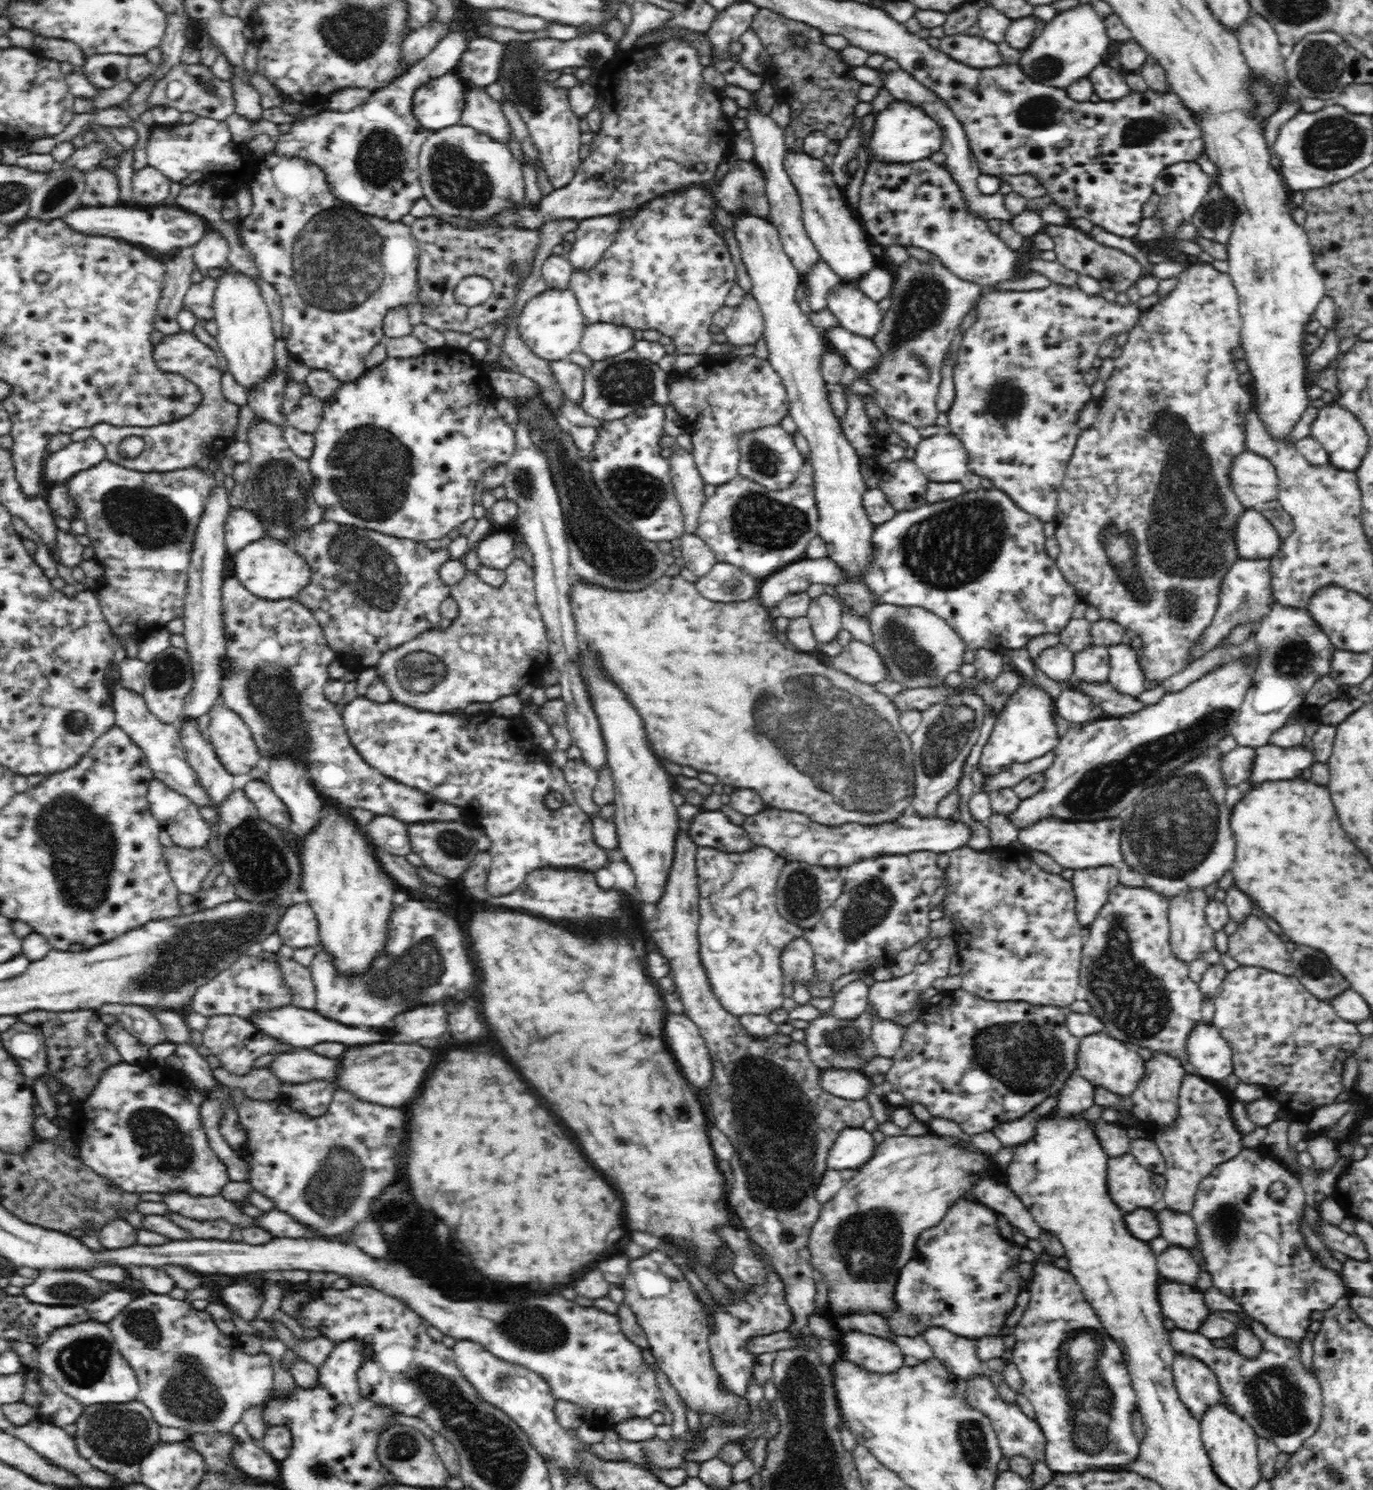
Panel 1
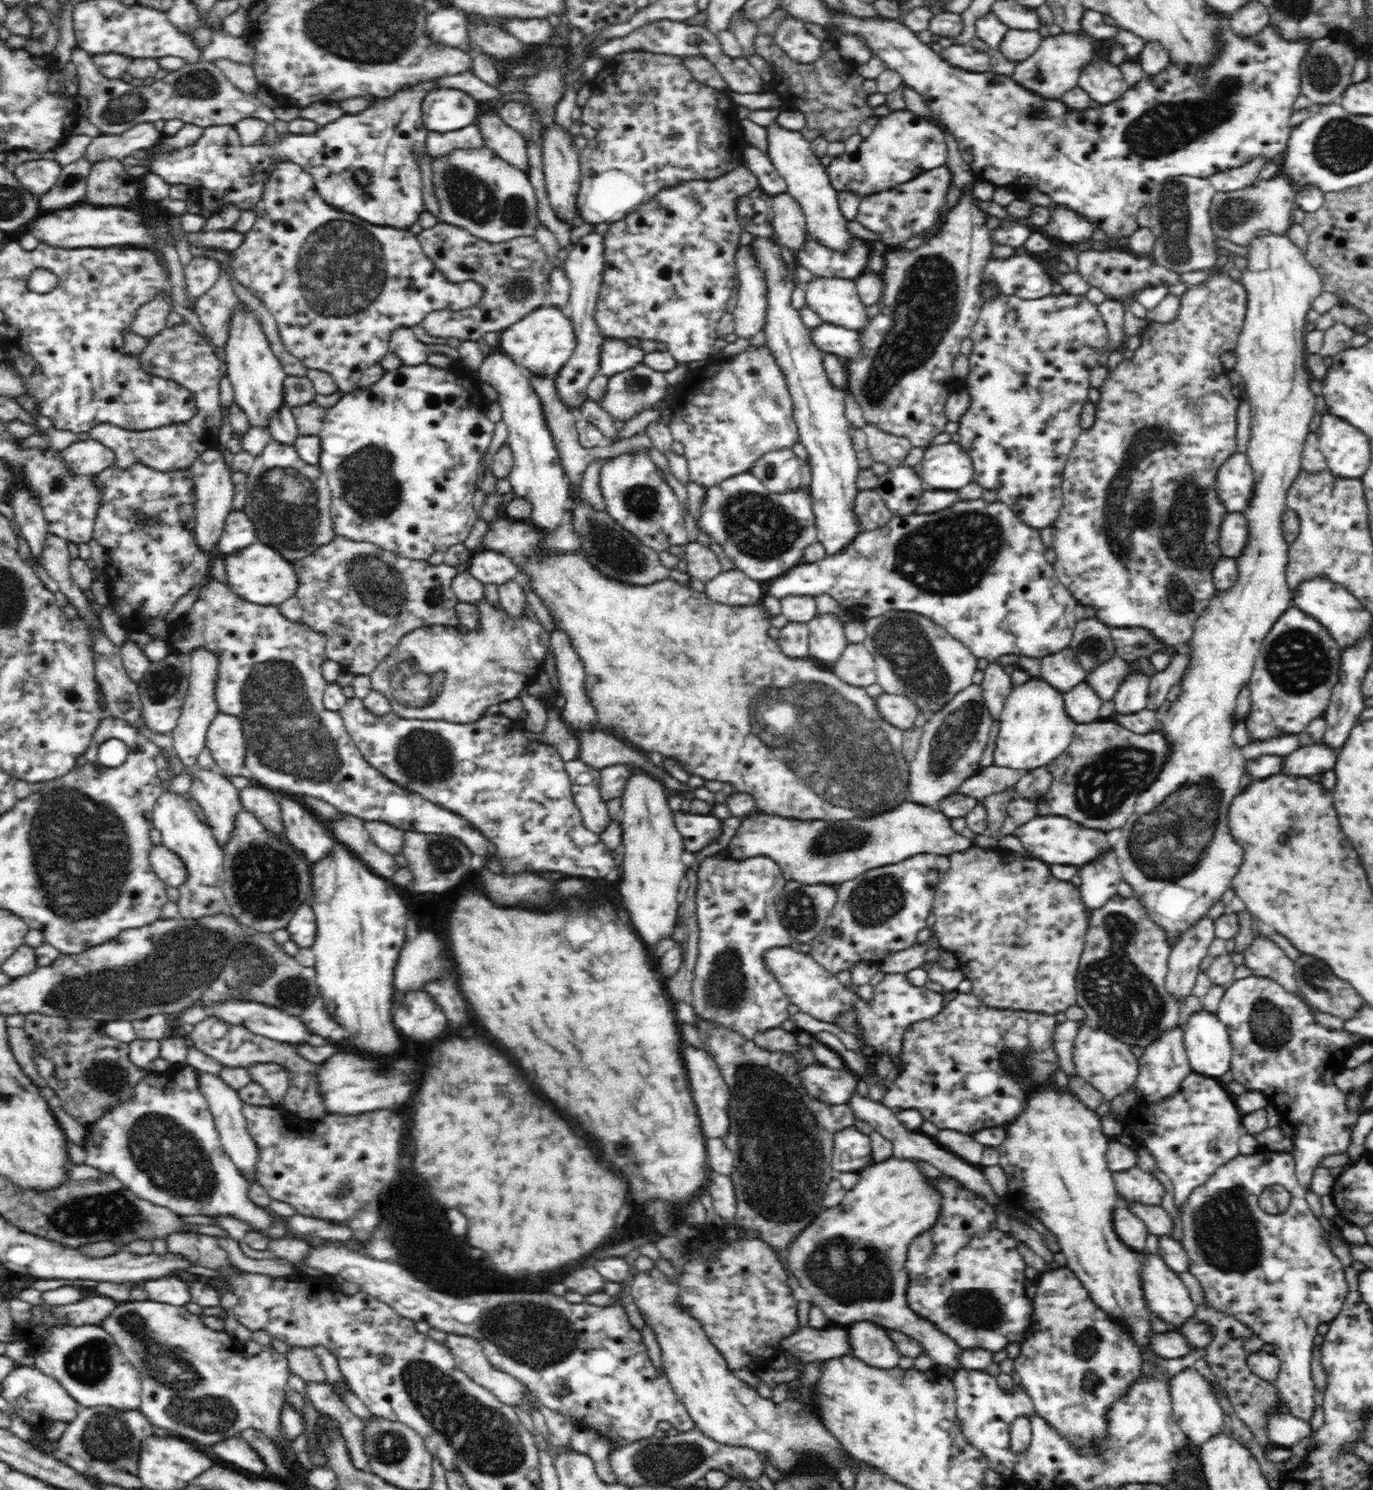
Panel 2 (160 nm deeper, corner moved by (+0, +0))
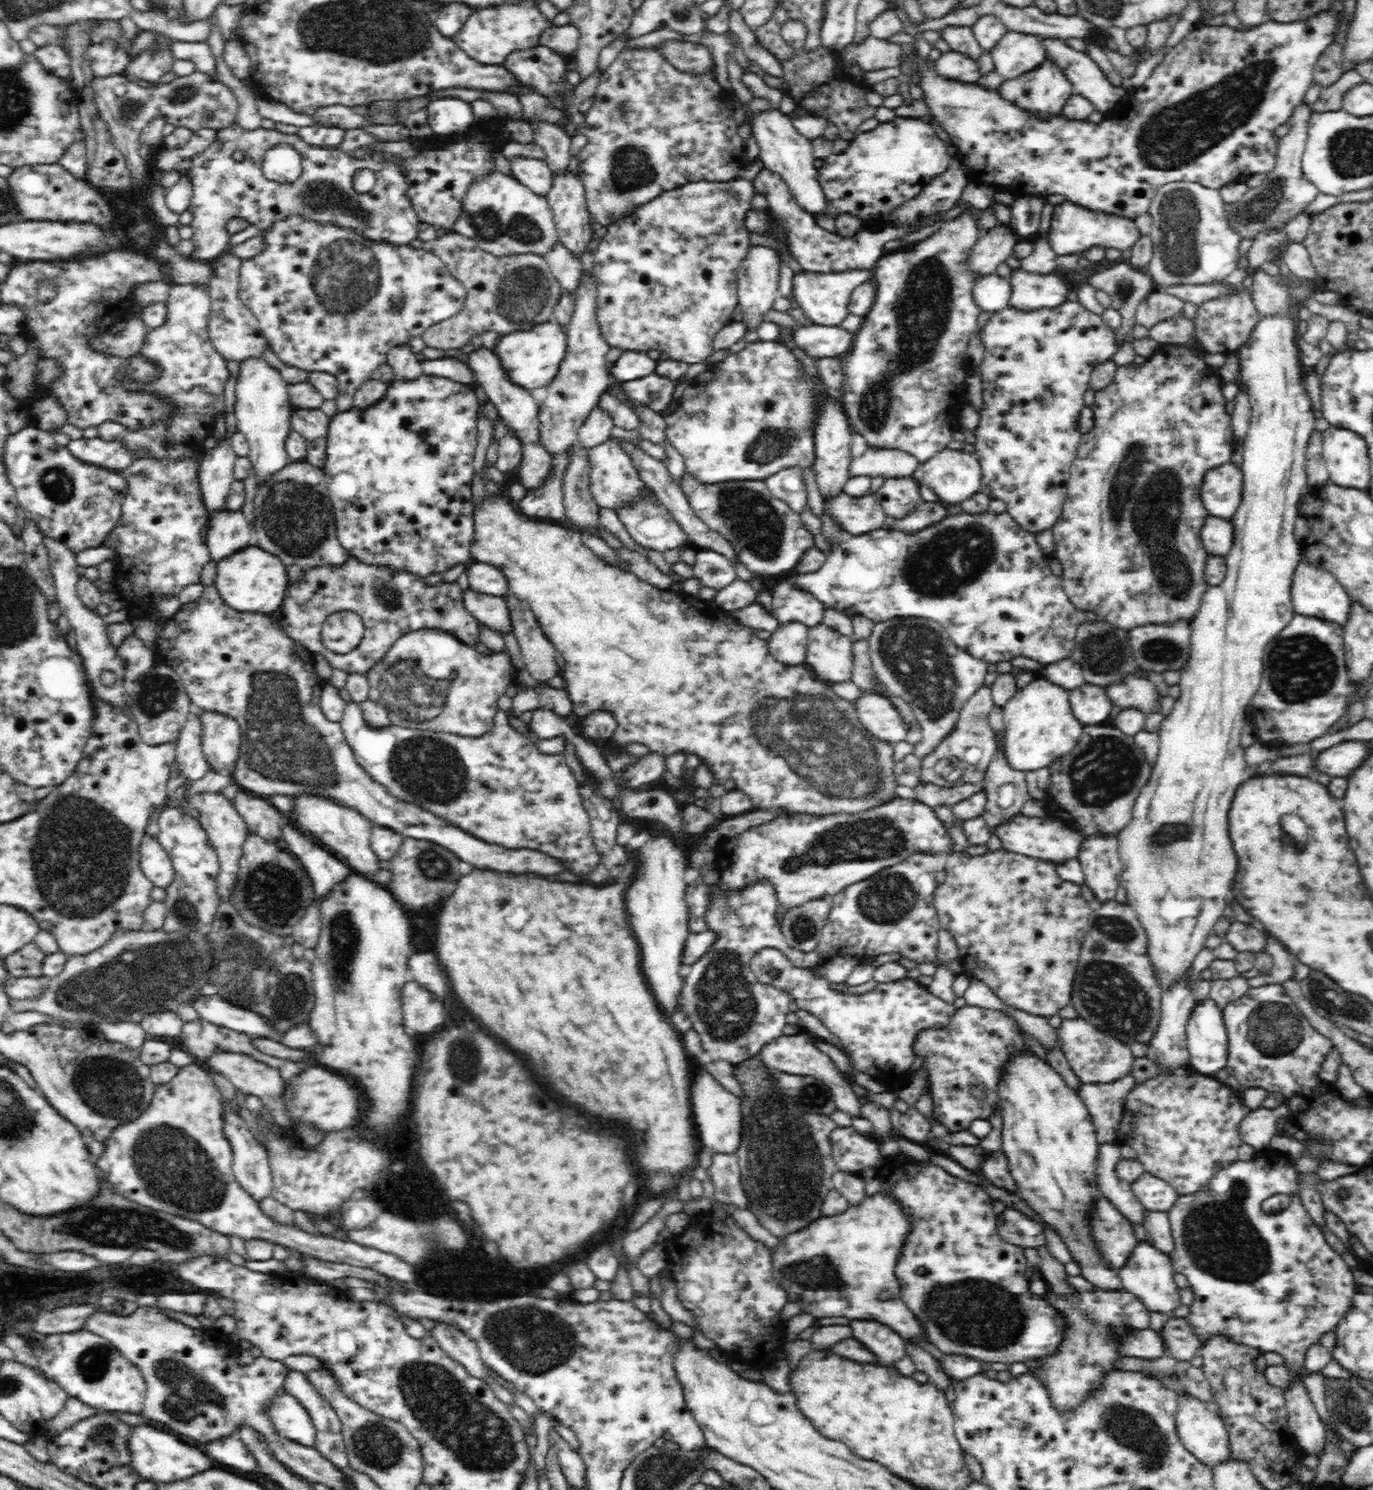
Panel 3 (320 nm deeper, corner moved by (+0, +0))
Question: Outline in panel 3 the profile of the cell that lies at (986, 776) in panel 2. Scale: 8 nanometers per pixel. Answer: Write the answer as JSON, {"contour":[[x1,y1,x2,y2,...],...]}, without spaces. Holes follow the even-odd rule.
{"contour":[[984,780,980,782,965,782,952,788,941,787,934,784,919,784,914,787,916,799,924,804,934,807,937,805,953,805,957,802,970,799,974,794,985,790]]}

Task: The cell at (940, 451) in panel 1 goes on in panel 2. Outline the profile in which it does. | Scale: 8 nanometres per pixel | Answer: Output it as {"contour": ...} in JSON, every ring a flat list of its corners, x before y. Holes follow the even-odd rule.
{"contour":[[952,441,930,444,923,449,922,486,930,489,958,490,972,481,971,458,961,445]]}

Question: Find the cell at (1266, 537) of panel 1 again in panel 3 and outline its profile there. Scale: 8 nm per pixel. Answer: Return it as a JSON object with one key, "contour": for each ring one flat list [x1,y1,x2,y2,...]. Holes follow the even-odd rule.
{"contour":[[1208,517,1201,534,1210,556,1224,557,1230,553,1234,545,1235,531,1230,519]]}

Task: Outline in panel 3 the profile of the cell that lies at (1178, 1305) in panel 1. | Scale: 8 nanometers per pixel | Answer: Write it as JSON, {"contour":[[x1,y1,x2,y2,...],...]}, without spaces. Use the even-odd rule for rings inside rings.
{"contour":[[1140,1241,1134,1248,1132,1256,1126,1264,1120,1268,1124,1290,1128,1290,1138,1296,1142,1304,1152,1312,1162,1312,1162,1314,1172,1315,1180,1306,1180,1292,1174,1282,1174,1267,1169,1256,1162,1254,1147,1241]]}

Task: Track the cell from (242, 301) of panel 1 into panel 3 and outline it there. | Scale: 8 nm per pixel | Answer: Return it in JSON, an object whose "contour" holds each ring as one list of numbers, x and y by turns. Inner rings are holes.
{"contour":[[262,354,243,358,240,362,238,378,236,378,236,404,234,414,237,429,248,439,249,456,257,484,265,481,270,474,281,469,289,459,284,448,284,441,291,428,290,415,294,410,287,391,288,384,280,375,280,371,270,366]]}

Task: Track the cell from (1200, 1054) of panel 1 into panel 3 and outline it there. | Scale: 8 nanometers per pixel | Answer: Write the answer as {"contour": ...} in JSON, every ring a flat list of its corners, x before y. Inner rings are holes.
{"contour":[[1211,999,1199,1002,1187,1027,1189,1067,1199,1074,1218,1073,1227,1069,1229,1037,1222,1012]]}

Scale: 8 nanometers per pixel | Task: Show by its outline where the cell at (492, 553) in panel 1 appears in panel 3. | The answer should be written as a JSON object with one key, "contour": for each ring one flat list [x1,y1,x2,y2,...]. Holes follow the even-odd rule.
{"contour":[[470,561,466,567,466,573,470,588,478,592,502,597,512,590,503,569,496,567,494,563]]}

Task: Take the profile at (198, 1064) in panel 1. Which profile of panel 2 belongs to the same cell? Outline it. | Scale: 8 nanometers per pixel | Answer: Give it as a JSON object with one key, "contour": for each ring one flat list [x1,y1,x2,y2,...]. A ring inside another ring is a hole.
{"contour":[[194,1070,195,1080,197,1081,197,1088,202,1093,202,1096,208,1101,209,1109,215,1119,215,1128,219,1133,219,1138,223,1149,228,1153,228,1156,234,1161,238,1167,240,1174,247,1178,249,1182,255,1182,255,1162,257,1159,257,1146,255,1141,248,1133,247,1124,243,1115,243,1102,226,1082,222,1081,219,1075,214,1075,210,1072,202,1070]]}

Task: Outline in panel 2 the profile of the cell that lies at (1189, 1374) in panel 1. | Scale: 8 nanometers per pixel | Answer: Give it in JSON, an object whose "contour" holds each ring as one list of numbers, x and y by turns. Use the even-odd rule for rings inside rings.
{"contour":[[1187,1366,1176,1374,1166,1378,1171,1396,1174,1420,1178,1423,1182,1432,1199,1446,1211,1435,1216,1434,1223,1428,1223,1417,1225,1411,1216,1392,1212,1390,1210,1382,1195,1367]]}

